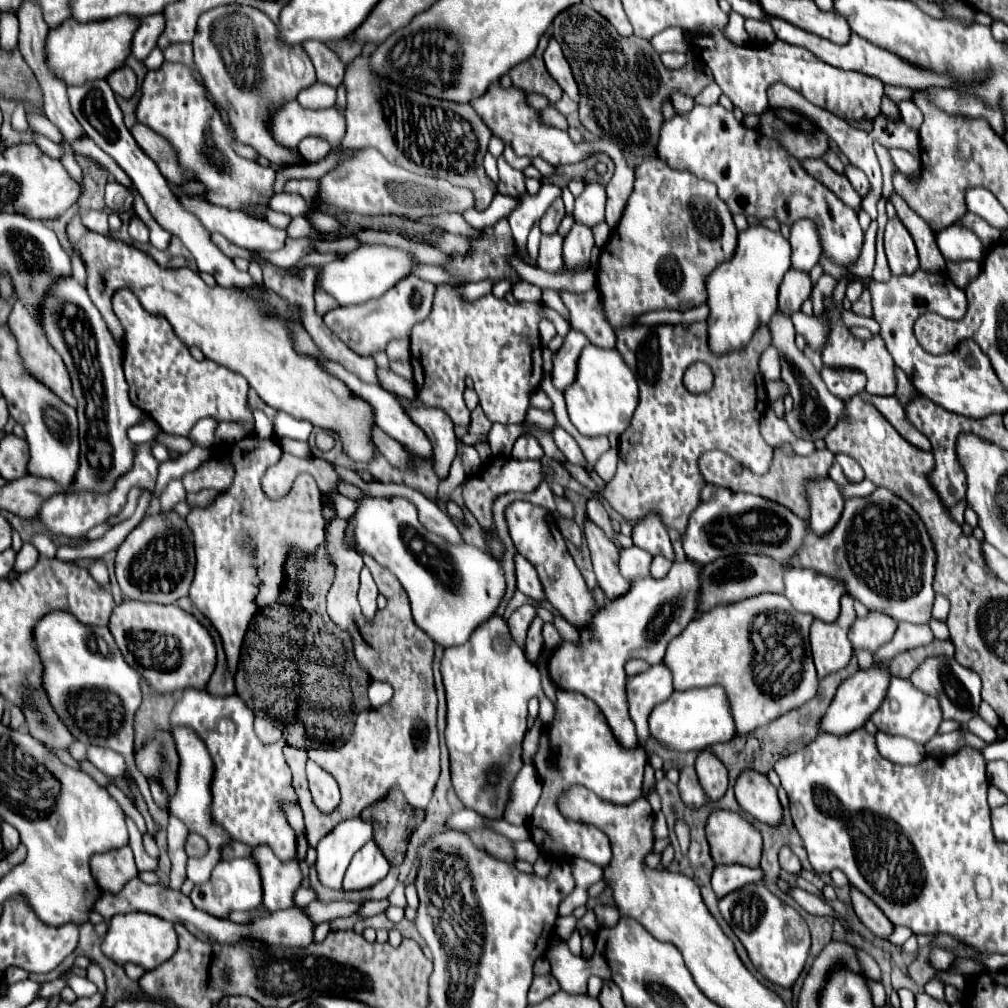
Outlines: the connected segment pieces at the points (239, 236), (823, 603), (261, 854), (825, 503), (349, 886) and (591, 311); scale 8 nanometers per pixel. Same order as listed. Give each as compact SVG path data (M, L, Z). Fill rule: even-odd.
M177 195L177 197L179 197L179 201L183 201L183 205L187 205L187 209L191 209L199 217L199 221L203 221L203 225L211 233L217 231L217 233L221 233L223 237L227 237L231 243L235 243L239 247L253 249L253 251L279 251L285 245L287 231L279 229L279 227L273 227L263 219L255 219L255 217L243 213L243 211L231 211L231 209L207 203L203 199L199 199L199 195Z
M793 567L785 573L785 597L791 605L819 621L831 623L839 615L839 599L845 587L835 579L805 567Z
M269 845L253 847L251 857L259 865L263 881L263 905L273 913L293 907L293 893L301 885L301 871L297 863L281 863Z
M819 479L807 485L807 497L811 505L811 529L815 535L827 535L841 517L843 497L839 487L831 479Z
M367 841L367 845L363 845L355 853L355 857L344 875L343 889L361 891L361 889L373 887L375 883L379 883L381 879L387 877L389 869L391 869L391 865L385 861L379 847L373 841Z
M591 289L581 295L559 291L559 295L565 307L569 309L569 323L575 331L583 331L589 343L593 343L595 347L601 347L601 349L615 347L617 337L603 317L603 307L601 307L597 289Z

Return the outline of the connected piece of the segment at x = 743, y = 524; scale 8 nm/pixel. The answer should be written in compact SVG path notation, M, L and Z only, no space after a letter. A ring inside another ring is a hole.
M719 487L711 501L701 503L693 511L683 535L683 549L699 565L735 553L761 553L779 563L787 563L797 555L807 533L807 521L795 517L791 509L783 509L783 505L775 505L775 501L765 501L765 497L753 493L733 493Z

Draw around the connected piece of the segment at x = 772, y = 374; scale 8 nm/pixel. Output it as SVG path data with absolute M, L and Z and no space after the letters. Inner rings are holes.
M765 349L763 355L761 355L761 361L759 361L759 369L765 377L765 381L771 381L771 379L777 379L781 375L781 361L779 361L779 349Z

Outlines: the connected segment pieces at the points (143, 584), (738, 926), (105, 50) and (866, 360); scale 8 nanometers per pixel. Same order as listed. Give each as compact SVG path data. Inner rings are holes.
M159 513L155 517L145 517L119 545L117 549L117 559L115 559L115 575L119 581L119 587L125 597L135 599L135 601L145 601L145 603L175 603L179 597L185 597L191 581L193 581L193 571L195 571L195 553L193 553L193 537L191 531L185 525L185 519L179 517L177 513Z
M751 883L725 895L723 899L719 899L719 911L747 949L755 969L767 981L791 989L795 979L803 971L803 965L809 955L811 943L805 919L761 883Z
M127 15L93 23L77 23L75 19L67 19L63 21L63 27L55 27L47 35L47 67L57 77L63 77L67 87L83 85L93 79L105 79L127 59L135 27L139 27L139 19Z
M831 309L829 317L833 321L833 331L829 335L829 341L821 353L823 363L829 367L849 367L849 369L861 369L867 375L867 391L873 395L893 395L895 393L895 373L893 373L893 361L891 353L887 353L887 347L883 345L879 335L873 335L871 339L857 339L849 333L849 329L841 323L839 311Z

